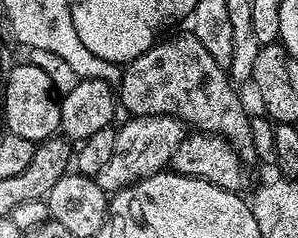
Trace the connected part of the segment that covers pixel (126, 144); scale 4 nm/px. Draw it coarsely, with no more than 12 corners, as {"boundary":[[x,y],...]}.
{"boundary":[[160,113],[117,126],[96,178],[107,195],[163,172],[183,122]]}

